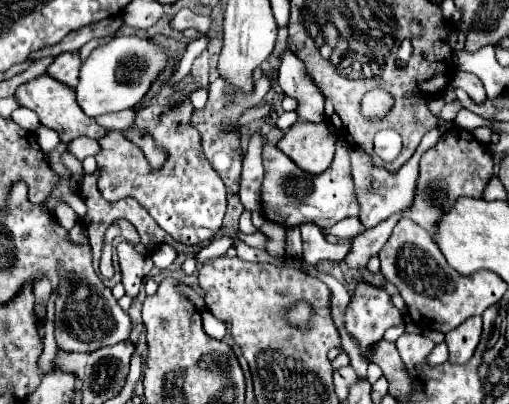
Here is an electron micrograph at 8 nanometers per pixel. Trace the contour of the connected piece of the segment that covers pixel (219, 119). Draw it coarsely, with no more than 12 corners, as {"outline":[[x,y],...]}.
{"outline":[[222,78],[210,84],[204,110],[192,114],[202,148],[228,190],[218,236],[234,236],[244,206],[240,132],[244,106],[224,96]]}

